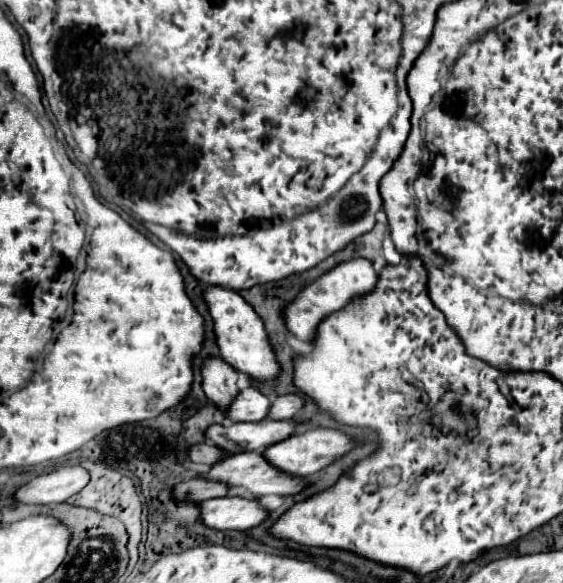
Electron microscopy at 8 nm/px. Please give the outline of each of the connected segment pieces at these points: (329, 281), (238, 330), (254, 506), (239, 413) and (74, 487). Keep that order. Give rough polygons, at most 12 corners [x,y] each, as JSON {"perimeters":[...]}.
{"perimeters":[[[369,260],[343,262],[283,310],[289,332],[315,342],[319,320],[373,292]],[[205,288],[221,358],[255,382],[279,378],[261,316]],[[211,498],[205,526],[253,530],[269,510],[255,498]],[[245,388],[231,404],[233,422],[259,422],[271,402],[257,388]],[[63,466],[21,486],[23,504],[65,502],[89,482],[81,466]]]}

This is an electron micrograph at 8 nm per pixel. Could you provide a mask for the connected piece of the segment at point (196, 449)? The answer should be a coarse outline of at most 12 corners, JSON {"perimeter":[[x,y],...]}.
{"perimeter":[[211,442],[189,448],[189,458],[201,464],[217,464],[223,450]]}

